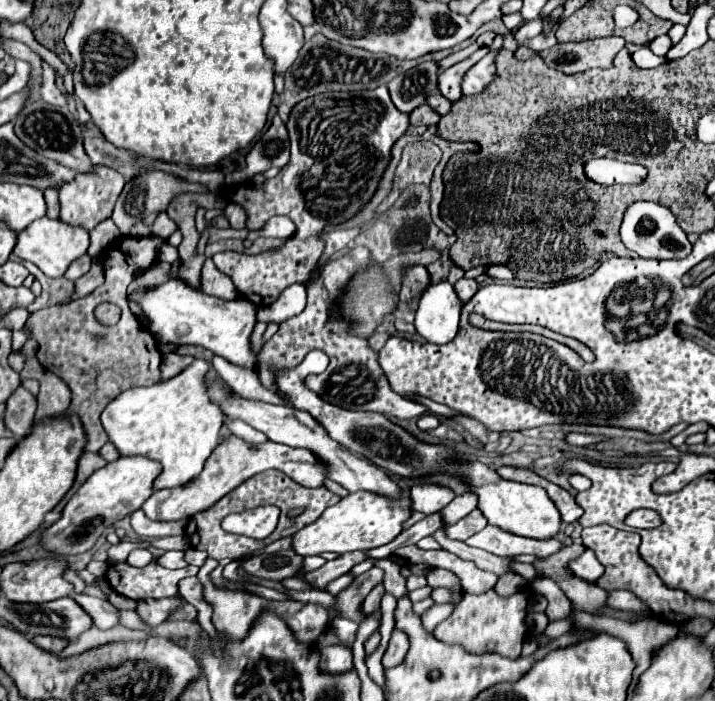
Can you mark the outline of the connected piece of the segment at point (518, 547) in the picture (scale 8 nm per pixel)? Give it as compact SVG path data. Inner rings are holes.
M485 526L481 532L469 537L465 543L468 546L487 550L495 556L511 556L511 558L521 556L521 554L533 554L539 558L547 558L563 548L559 540L533 542L533 538L521 538L505 530L497 530L495 526Z

